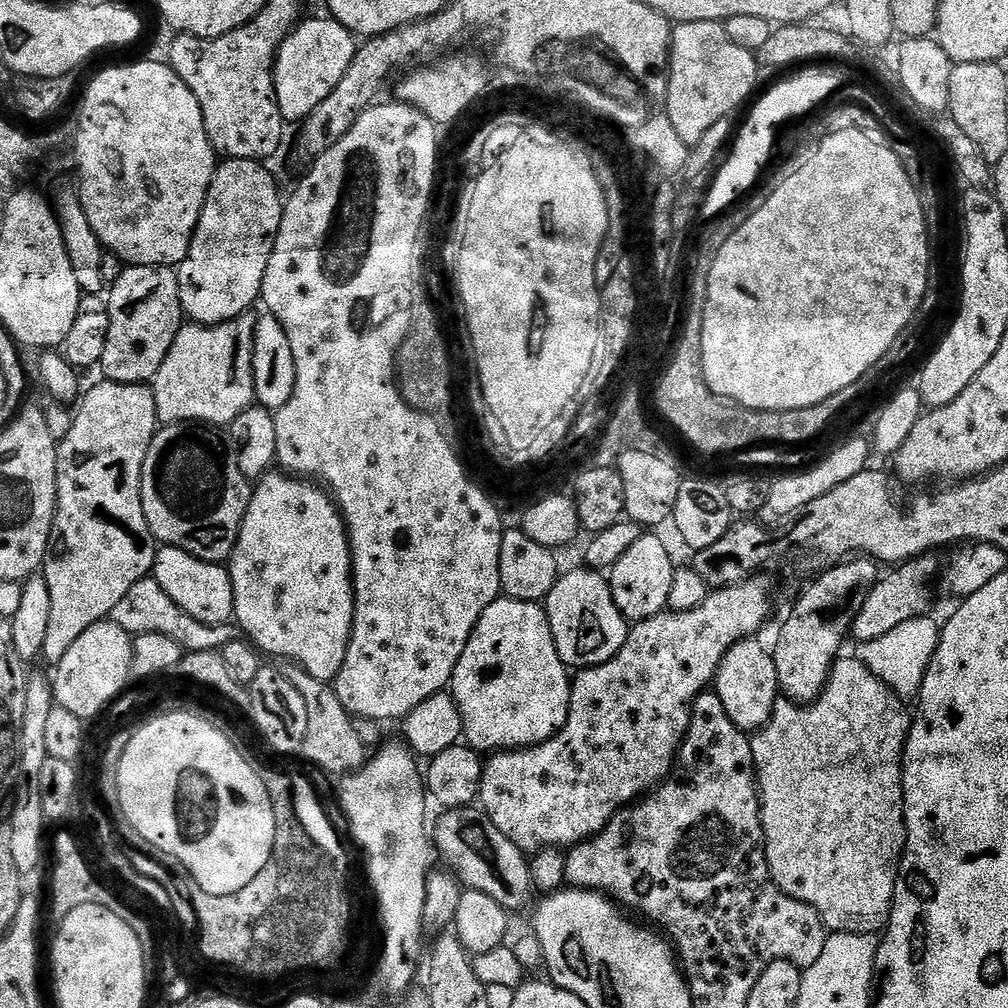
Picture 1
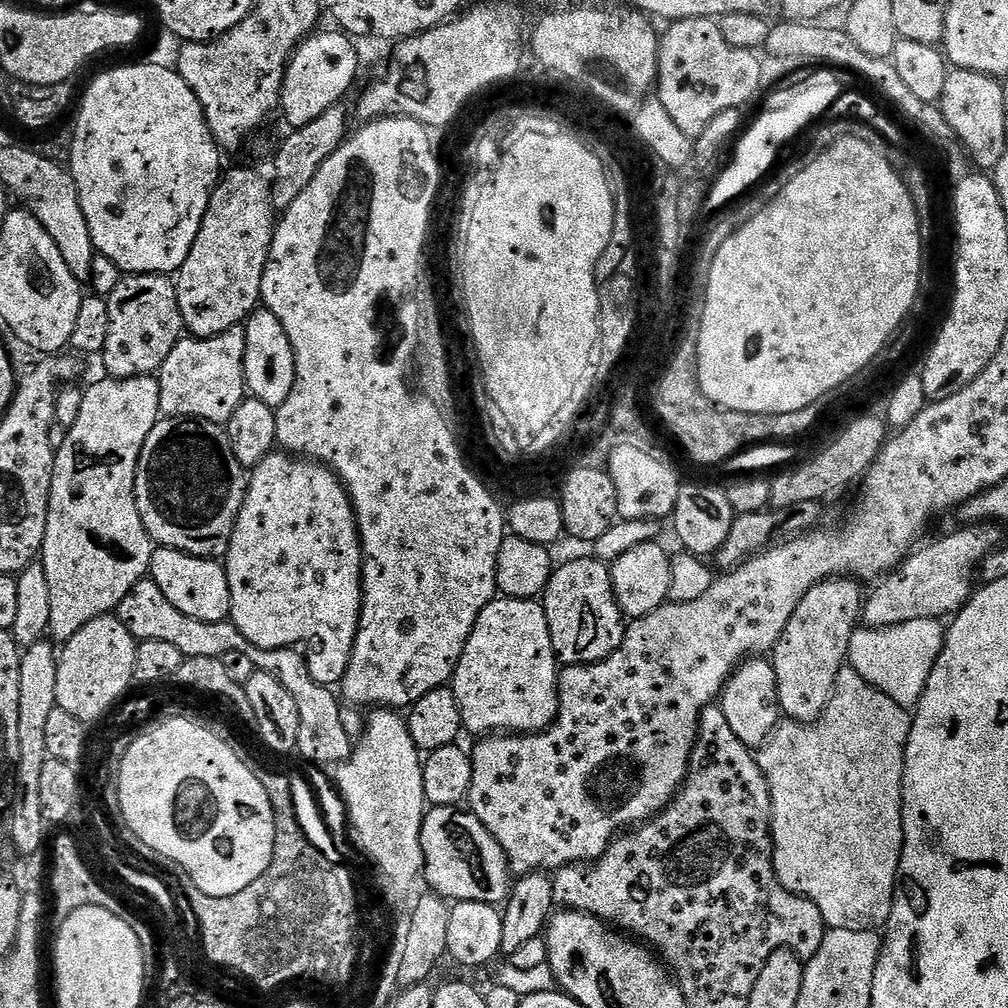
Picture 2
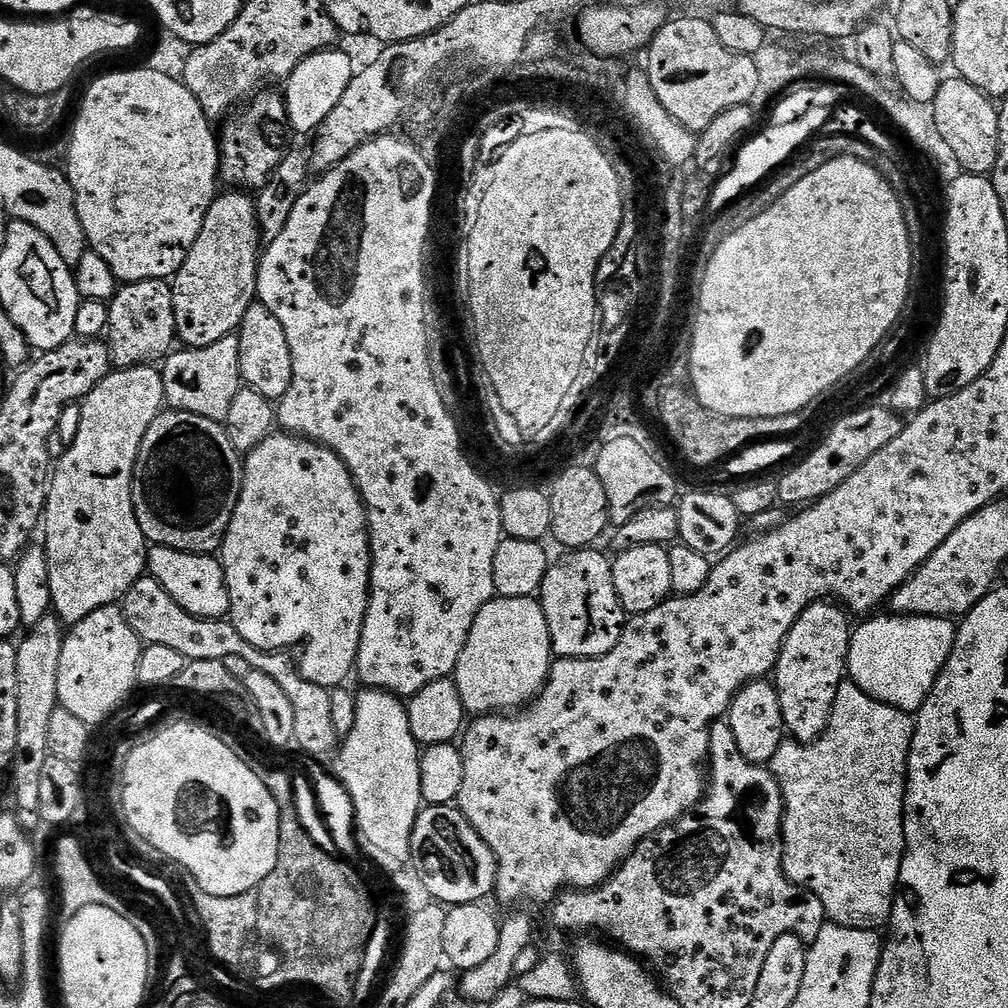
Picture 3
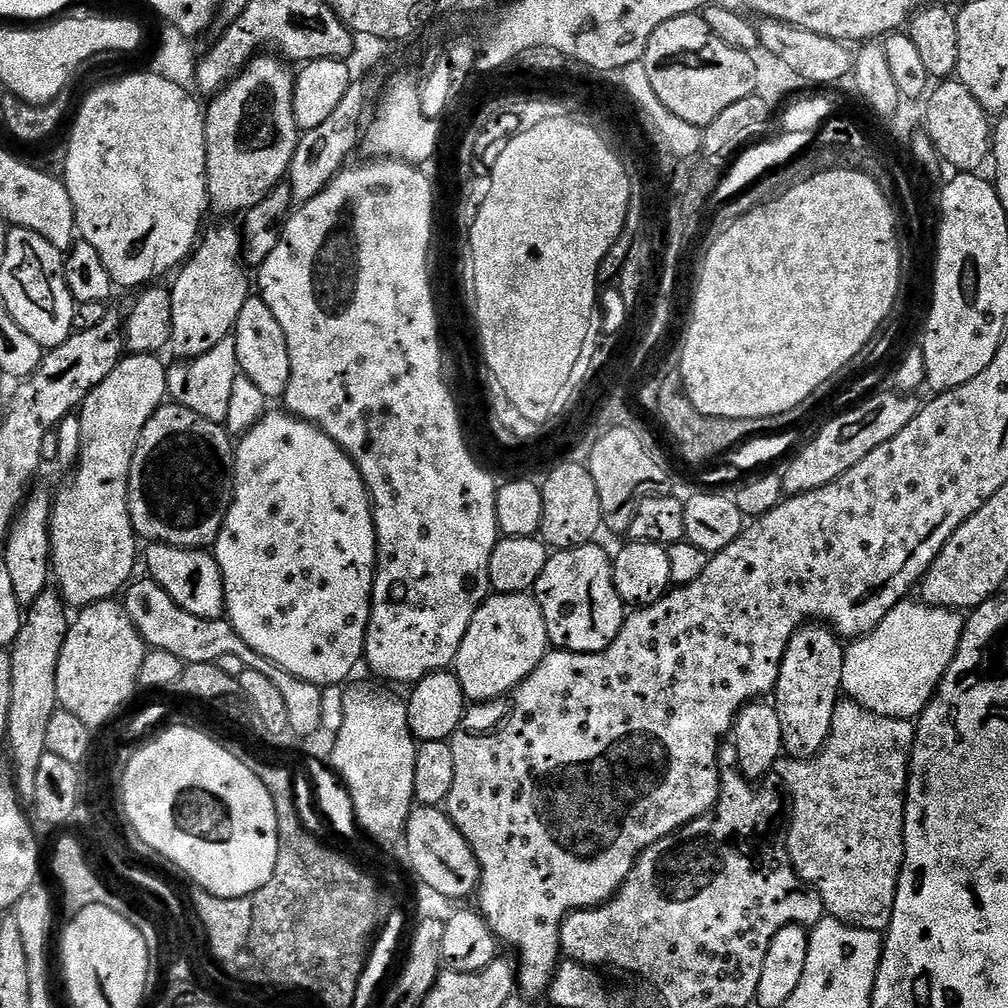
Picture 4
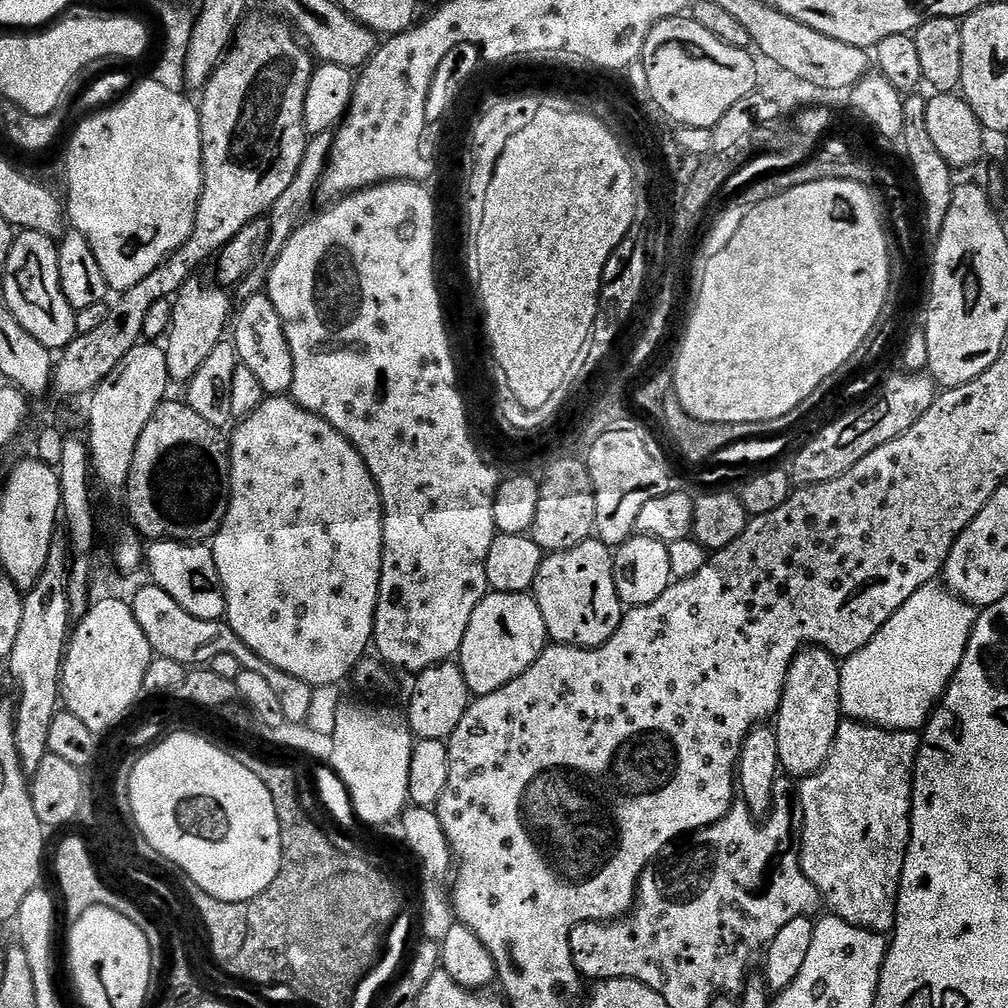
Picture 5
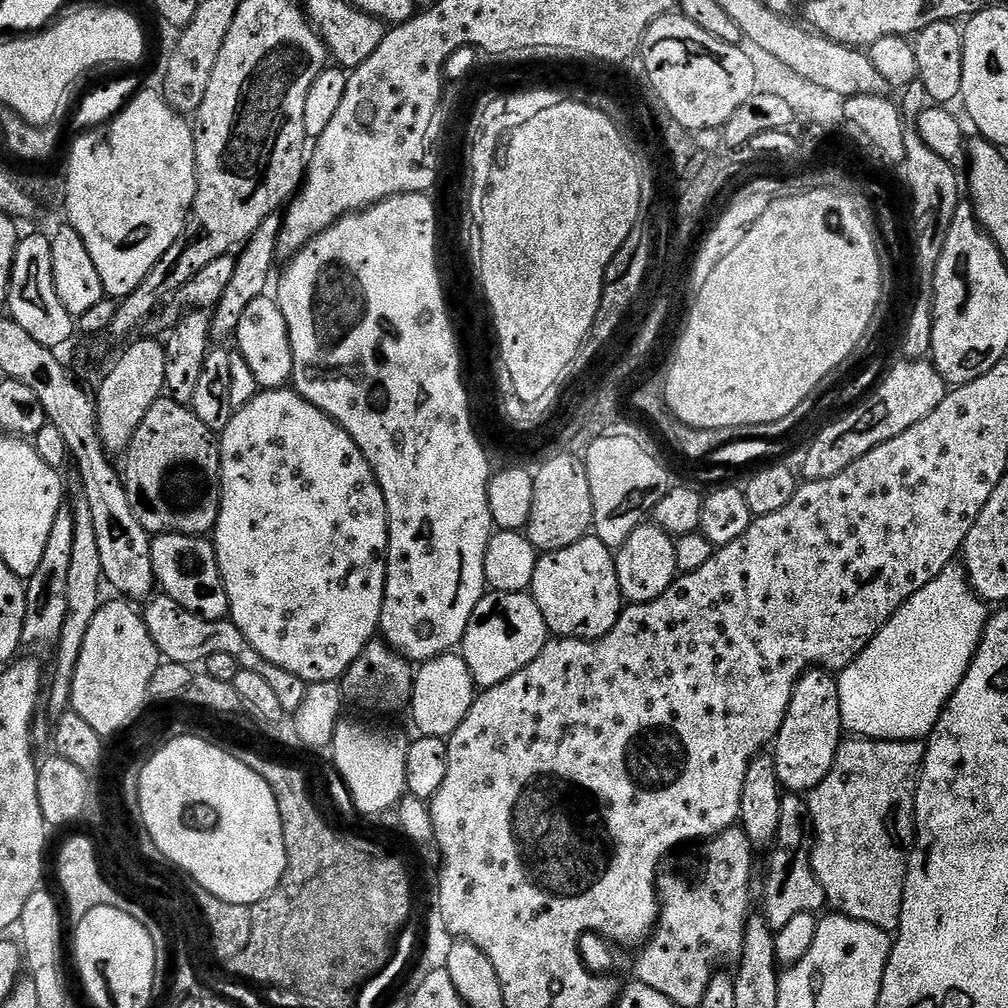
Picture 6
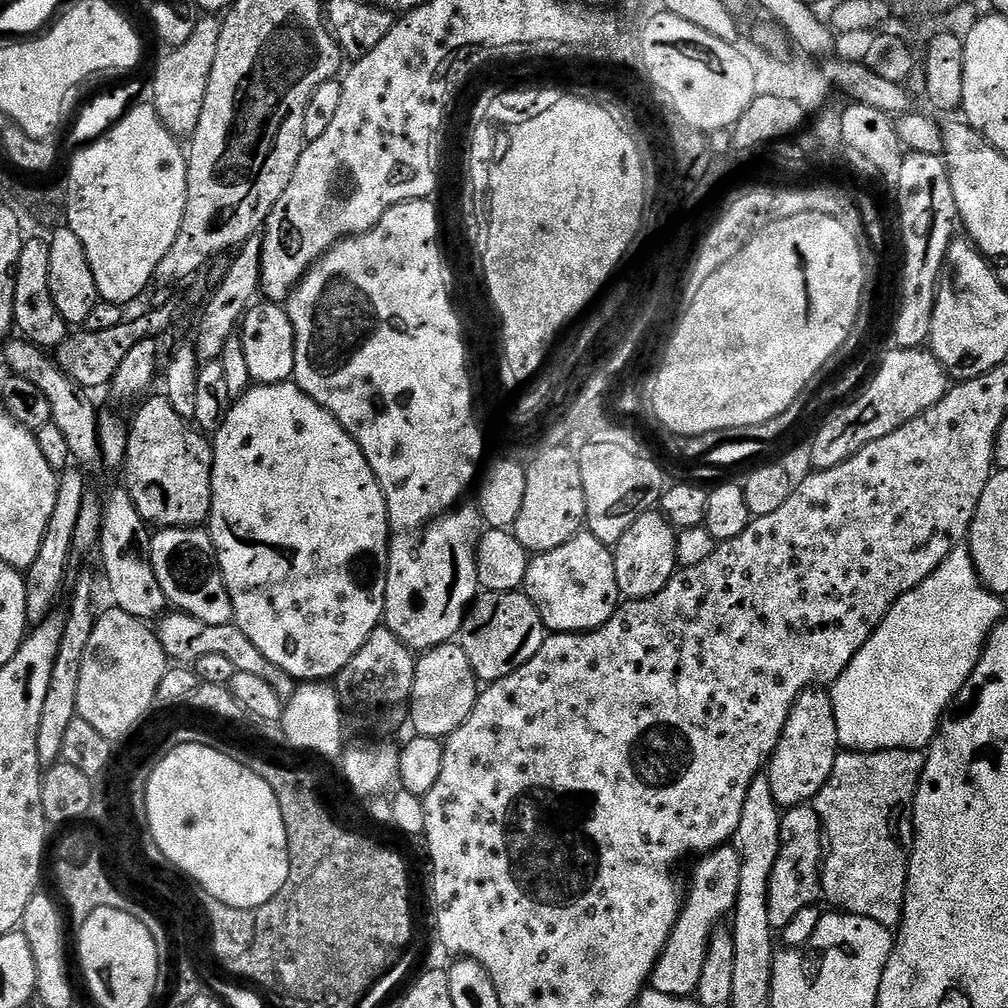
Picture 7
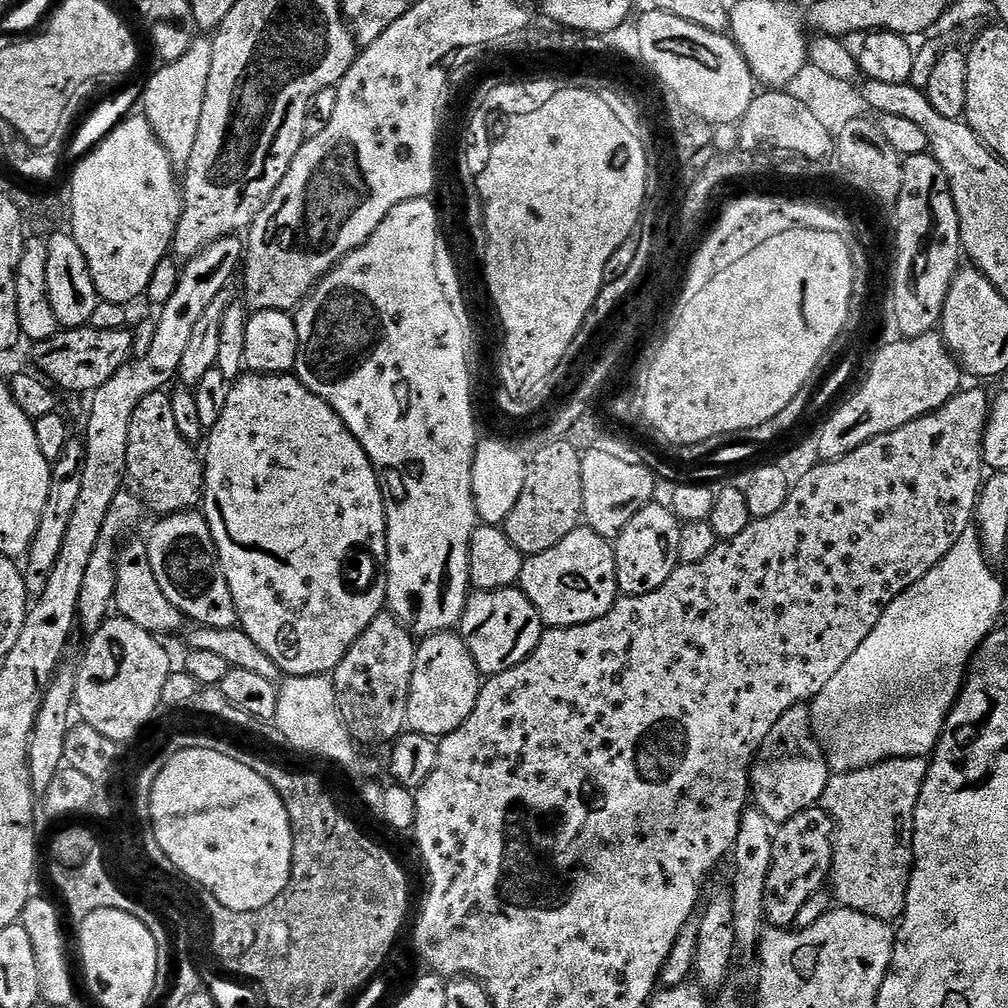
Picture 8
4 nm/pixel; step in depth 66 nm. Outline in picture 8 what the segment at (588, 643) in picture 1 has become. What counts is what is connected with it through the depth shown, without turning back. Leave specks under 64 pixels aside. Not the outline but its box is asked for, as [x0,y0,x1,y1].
[518,527,621,629]

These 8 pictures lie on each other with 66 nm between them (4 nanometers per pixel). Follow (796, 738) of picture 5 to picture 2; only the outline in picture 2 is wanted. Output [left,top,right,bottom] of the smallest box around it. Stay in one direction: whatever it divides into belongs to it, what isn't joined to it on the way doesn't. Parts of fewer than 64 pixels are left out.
[770,578,862,724]

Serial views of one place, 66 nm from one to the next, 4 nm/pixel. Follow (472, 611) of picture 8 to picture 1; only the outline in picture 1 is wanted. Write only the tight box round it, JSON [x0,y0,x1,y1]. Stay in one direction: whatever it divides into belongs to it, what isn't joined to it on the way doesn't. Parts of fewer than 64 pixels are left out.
[450,598,571,754]

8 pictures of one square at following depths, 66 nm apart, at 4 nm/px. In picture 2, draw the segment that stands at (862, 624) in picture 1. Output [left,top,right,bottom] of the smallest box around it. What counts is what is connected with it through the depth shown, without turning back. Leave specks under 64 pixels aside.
[862,522,1002,628]

